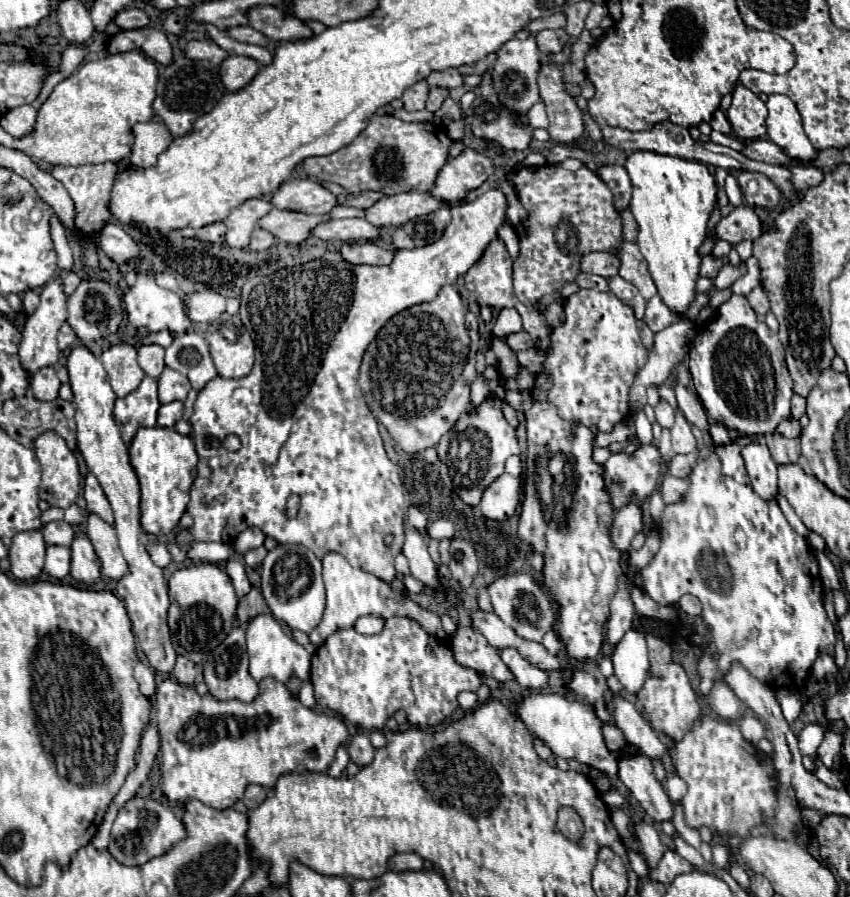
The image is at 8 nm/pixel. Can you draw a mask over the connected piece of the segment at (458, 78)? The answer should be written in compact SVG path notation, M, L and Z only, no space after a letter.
M448 68L446 72L432 72L432 74L426 78L426 82L428 82L430 86L438 86L438 88L450 90L450 88L462 86L462 84L464 84L464 76L462 76L456 68Z

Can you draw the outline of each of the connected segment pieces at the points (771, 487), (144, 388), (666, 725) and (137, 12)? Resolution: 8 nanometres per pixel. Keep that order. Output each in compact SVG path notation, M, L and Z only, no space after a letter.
M748 444L742 448L742 458L746 462L746 470L752 482L752 488L764 498L770 500L778 492L776 484L776 464L770 456L766 444Z
M146 376L134 392L130 392L126 398L116 400L114 420L120 428L122 440L130 444L138 428L156 424L158 408L160 408L160 402L156 394L156 380Z
M650 634L646 636L646 640L648 640L648 650L650 650L650 676L636 696L642 702L652 728L668 734L672 740L678 742L690 730L692 722L700 716L700 706L698 706L695 691L690 686L690 680L684 668L672 662L670 646L664 640Z
M126 8L116 14L116 24L122 30L136 30L136 28L146 28L150 24L148 14L142 8Z

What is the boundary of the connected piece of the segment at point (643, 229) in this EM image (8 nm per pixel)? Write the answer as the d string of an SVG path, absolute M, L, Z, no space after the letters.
M632 152L624 164L632 180L632 200L630 210L638 222L638 246L648 262L648 272L658 288L662 302L676 314L684 314L696 298L696 280L700 278L702 256L698 254L702 242L706 240L706 222L716 206L716 182L708 166L702 162L690 162L674 156L664 156L656 152Z

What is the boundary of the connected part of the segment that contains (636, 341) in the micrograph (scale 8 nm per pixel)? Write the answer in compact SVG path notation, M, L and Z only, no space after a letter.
M582 288L564 300L564 314L564 322L550 332L550 348L540 370L552 376L548 400L558 408L562 420L612 432L630 416L630 386L648 360L648 350L638 336L636 316L614 292Z

